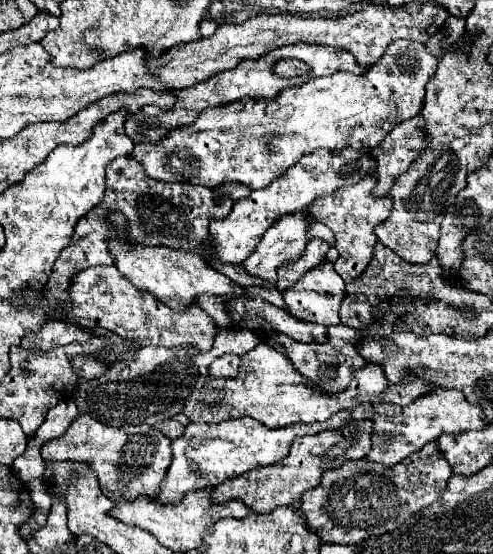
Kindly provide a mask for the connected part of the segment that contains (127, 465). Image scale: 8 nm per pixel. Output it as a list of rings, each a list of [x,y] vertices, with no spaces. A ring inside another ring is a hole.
[[[79,415],[69,429],[41,449],[49,461],[83,461],[97,471],[101,491],[113,501],[123,503],[141,495],[159,495],[159,485],[171,465],[171,441],[151,425],[109,427],[89,415]]]

